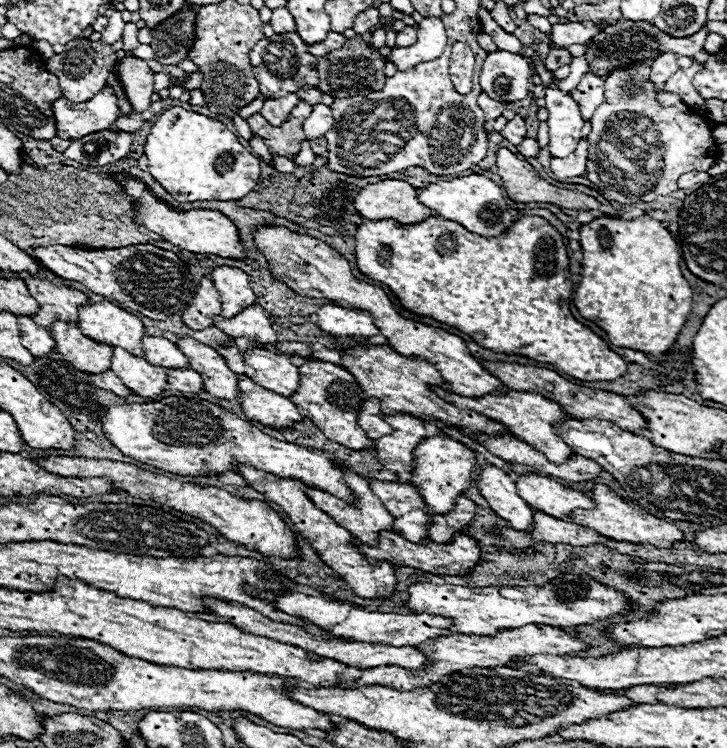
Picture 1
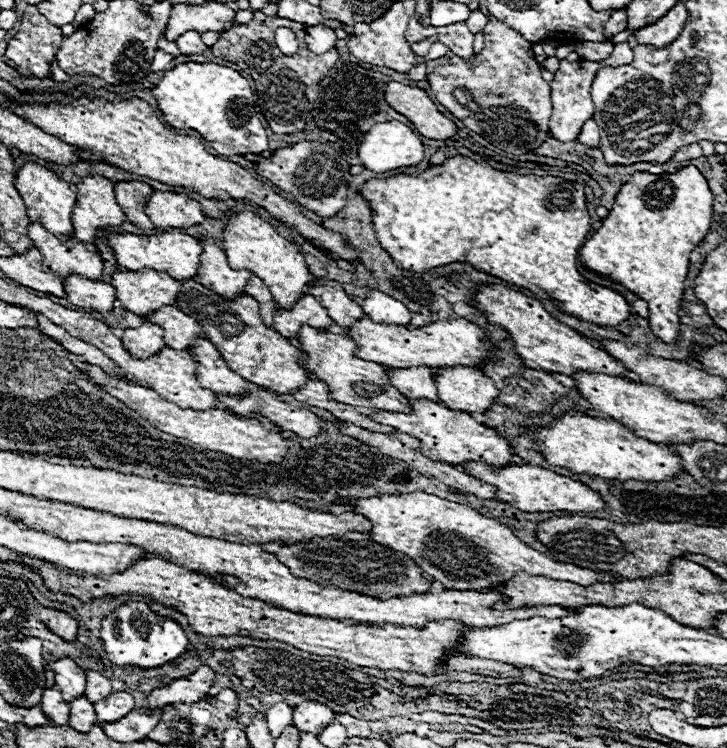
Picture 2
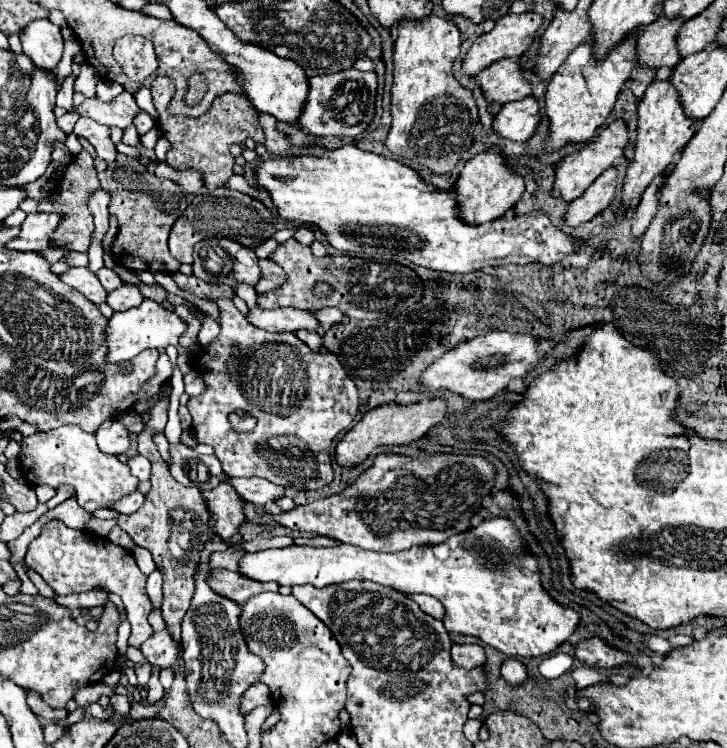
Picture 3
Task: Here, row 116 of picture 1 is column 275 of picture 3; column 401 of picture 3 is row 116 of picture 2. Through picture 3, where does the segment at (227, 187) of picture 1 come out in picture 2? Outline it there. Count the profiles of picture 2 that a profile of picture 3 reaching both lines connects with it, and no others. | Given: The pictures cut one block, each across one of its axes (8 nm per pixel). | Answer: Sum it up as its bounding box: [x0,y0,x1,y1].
[154,62,268,156]

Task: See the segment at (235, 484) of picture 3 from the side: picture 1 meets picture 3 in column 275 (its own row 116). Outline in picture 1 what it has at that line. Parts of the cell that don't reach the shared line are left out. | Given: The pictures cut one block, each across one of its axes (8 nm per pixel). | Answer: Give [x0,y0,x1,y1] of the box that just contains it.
[478,92,504,120]

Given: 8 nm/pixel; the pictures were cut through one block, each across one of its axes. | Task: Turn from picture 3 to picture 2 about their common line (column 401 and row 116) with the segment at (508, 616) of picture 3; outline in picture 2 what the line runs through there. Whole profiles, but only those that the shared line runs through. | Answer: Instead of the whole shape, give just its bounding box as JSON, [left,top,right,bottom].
[550,42,634,142]

